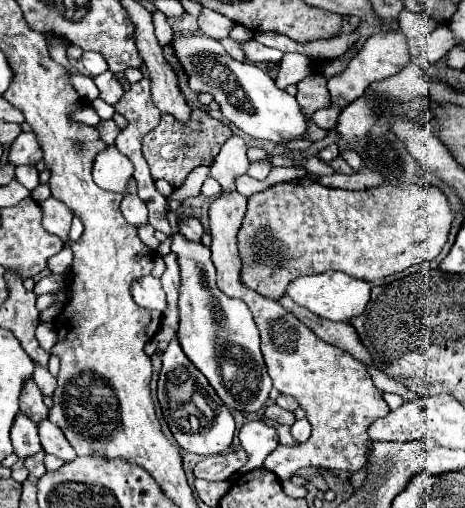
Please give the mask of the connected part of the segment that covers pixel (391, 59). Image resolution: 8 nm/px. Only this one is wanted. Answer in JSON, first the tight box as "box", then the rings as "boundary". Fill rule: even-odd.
{"box":[312,31,410,129],"boundary":[[[388,31],[388,33],[378,33],[370,39],[366,39],[362,51],[348,63],[346,71],[328,79],[328,91],[332,95],[332,107],[330,109],[318,109],[312,113],[312,121],[316,125],[320,125],[322,129],[332,129],[338,121],[340,111],[350,105],[354,99],[362,97],[364,91],[376,83],[382,81],[386,77],[396,75],[398,71],[402,71],[402,67],[406,67],[410,63],[410,53],[408,53],[408,45],[406,45],[406,37],[400,31]]]}

